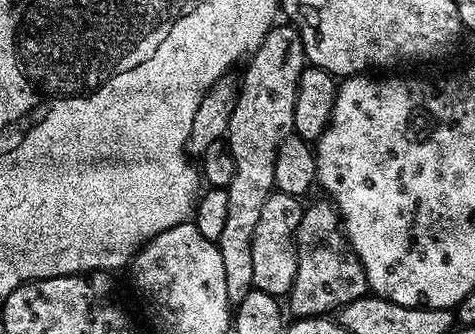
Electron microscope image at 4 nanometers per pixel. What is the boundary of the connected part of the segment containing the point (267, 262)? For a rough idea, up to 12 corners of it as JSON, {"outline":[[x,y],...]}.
{"outline":[[274,192],[254,227],[253,287],[287,295],[301,199]]}

